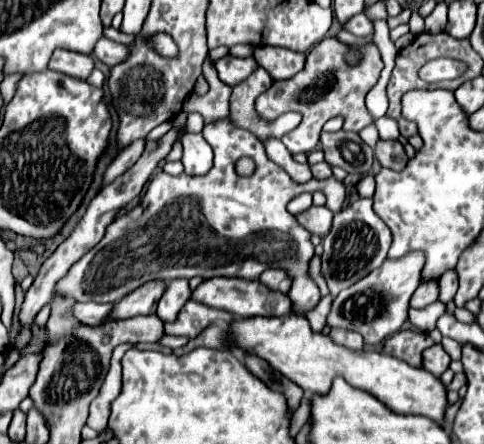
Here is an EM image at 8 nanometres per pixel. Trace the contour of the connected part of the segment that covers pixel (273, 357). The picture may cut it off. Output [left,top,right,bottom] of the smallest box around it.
[231,315,449,423]

